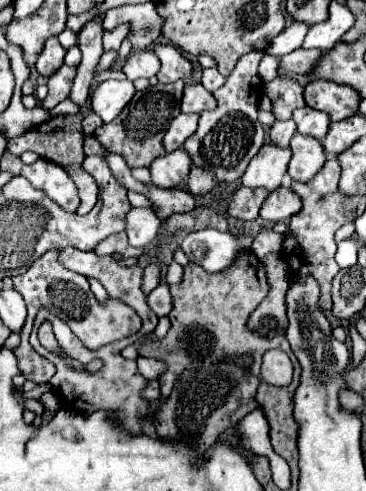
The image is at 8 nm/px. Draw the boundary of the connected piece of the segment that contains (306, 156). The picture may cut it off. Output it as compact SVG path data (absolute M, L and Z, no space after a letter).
M295 133L291 139L293 157L289 161L289 175L295 181L309 181L325 163L323 145L309 135Z

